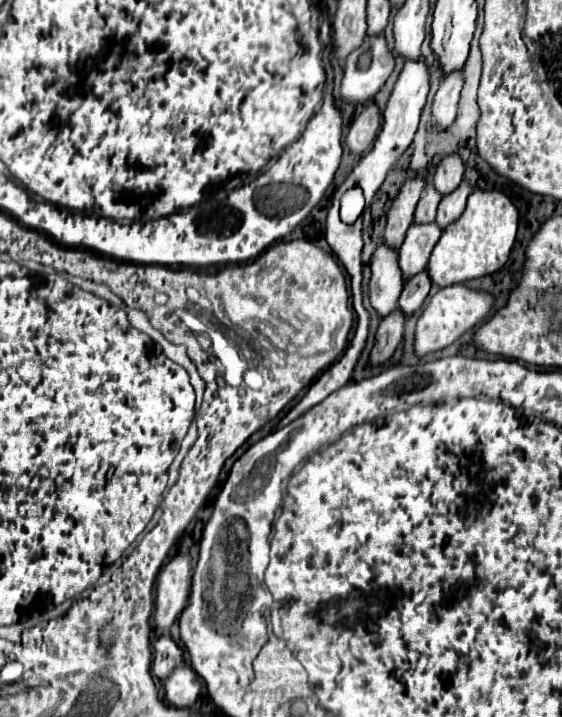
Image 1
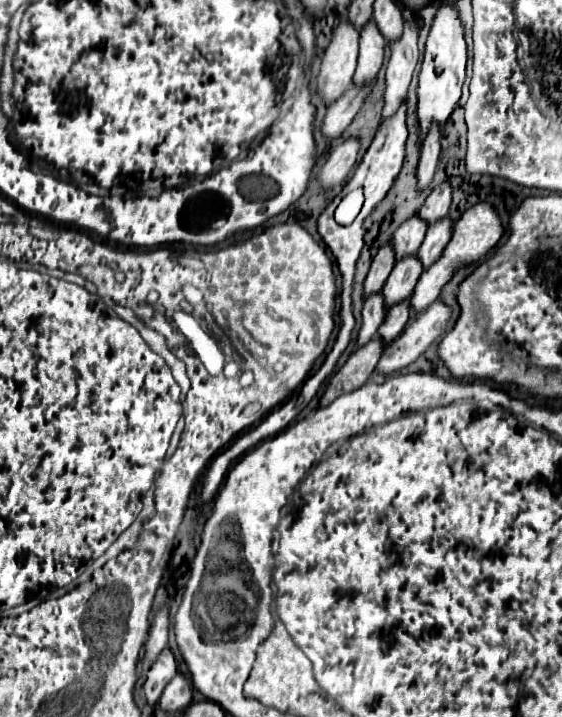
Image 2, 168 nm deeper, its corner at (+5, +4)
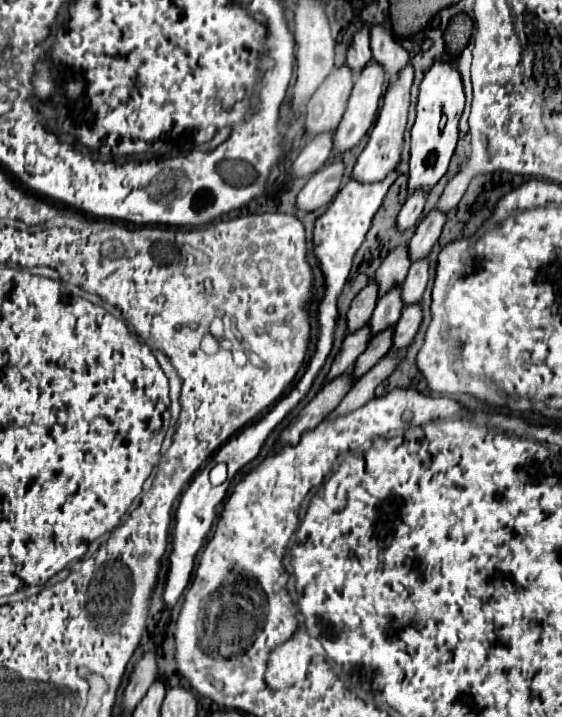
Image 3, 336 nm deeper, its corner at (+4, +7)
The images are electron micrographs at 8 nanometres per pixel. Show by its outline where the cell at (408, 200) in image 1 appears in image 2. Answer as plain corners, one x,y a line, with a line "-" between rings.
389,241
389,245
381,247
381,249
377,251
377,257
373,257
369,275
365,277
365,283
363,283
363,285
365,285
365,295
375,293
375,291
379,291
379,289
385,285
385,279
389,277
393,265
395,265
393,243

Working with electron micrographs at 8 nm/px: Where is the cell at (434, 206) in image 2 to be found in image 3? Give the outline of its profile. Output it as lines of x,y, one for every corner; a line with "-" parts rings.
432,210
432,212
418,224
412,240
408,242
408,256
410,256
412,262
424,260
424,258
430,254
434,242
440,238
440,232
442,232
444,222
446,222
446,216
444,216
442,212
438,212
438,210

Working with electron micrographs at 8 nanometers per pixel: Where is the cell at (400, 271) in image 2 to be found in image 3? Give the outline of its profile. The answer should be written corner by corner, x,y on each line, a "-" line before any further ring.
392,288
386,296
382,296
376,304
376,310
370,318
370,338
392,328
402,312
402,300
400,300
400,288

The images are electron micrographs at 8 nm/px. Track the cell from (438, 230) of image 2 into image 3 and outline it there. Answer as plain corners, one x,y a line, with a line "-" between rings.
418,260
410,266
410,272
402,284
402,304
412,306
420,302
426,282
428,282
428,260

